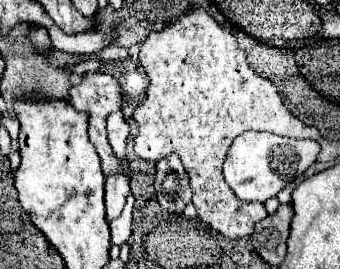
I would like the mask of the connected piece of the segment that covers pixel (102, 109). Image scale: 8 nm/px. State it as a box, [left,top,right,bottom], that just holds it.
[66,73,130,179]

